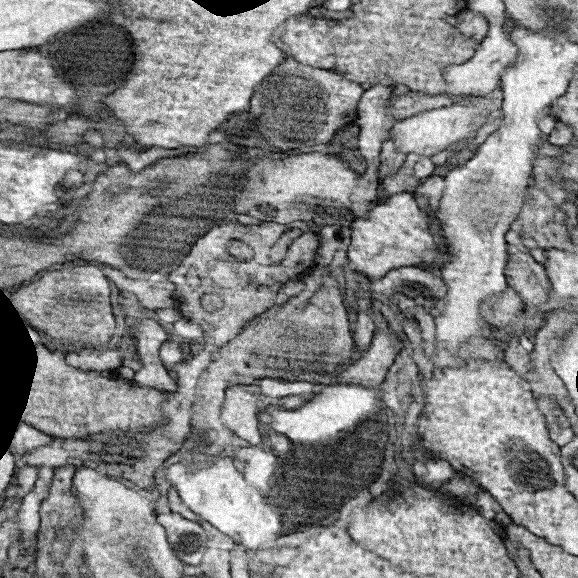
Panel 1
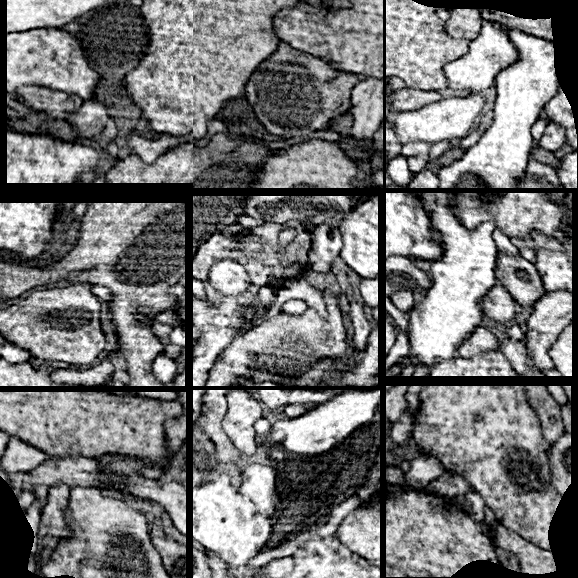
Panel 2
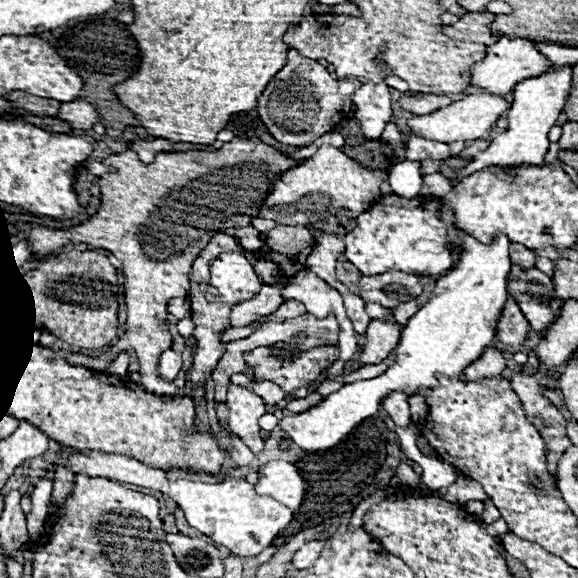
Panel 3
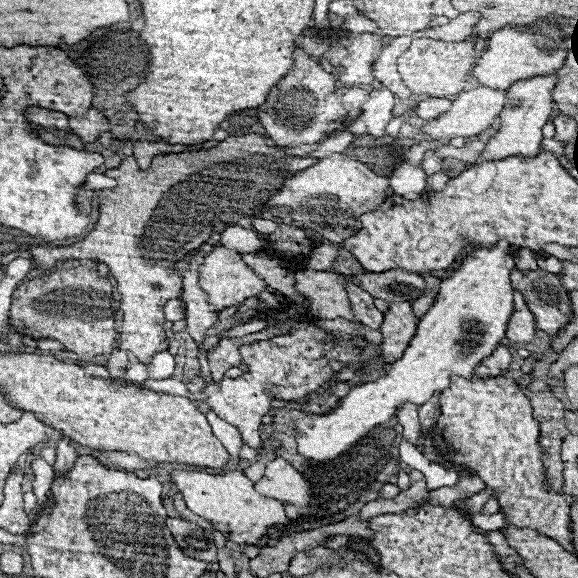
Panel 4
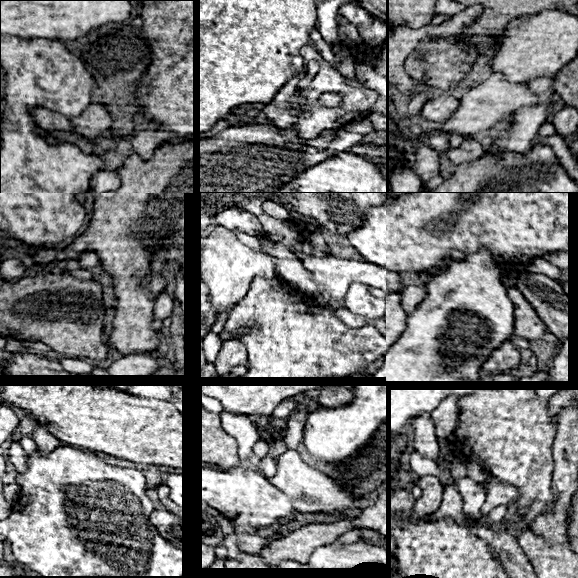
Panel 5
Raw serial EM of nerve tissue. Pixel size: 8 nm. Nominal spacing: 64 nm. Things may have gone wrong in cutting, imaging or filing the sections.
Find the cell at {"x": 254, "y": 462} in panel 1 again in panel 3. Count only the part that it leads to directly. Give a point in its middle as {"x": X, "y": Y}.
{"x": 276, "y": 479}

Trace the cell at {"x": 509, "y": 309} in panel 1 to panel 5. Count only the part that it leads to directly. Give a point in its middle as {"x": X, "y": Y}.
{"x": 530, "y": 327}

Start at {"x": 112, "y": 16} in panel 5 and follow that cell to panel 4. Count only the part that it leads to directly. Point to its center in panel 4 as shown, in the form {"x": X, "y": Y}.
{"x": 41, "y": 8}

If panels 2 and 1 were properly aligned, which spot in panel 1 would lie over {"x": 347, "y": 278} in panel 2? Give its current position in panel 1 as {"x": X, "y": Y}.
{"x": 355, "y": 276}

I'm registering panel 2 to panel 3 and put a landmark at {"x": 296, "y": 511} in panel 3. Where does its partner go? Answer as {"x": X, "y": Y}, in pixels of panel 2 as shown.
{"x": 277, "y": 524}

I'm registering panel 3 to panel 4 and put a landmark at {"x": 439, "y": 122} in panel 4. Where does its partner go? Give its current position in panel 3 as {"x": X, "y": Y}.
{"x": 440, "y": 121}

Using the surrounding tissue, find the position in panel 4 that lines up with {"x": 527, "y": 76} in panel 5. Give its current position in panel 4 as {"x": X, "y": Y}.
{"x": 519, "y": 84}

